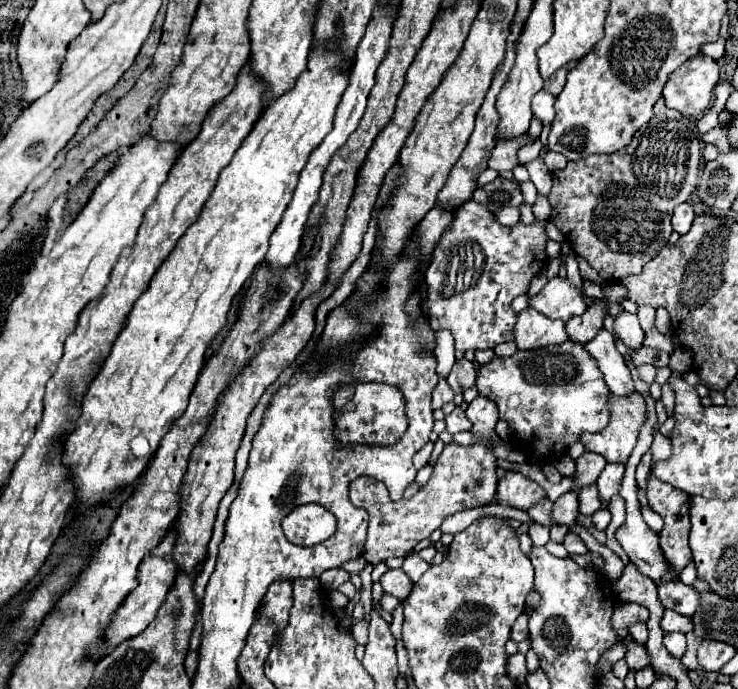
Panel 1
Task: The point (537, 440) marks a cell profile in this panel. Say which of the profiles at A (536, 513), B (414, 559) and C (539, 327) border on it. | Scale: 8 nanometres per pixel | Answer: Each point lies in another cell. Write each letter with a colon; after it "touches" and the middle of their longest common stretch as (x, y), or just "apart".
A: apart
B: apart
C: touches (543, 347)

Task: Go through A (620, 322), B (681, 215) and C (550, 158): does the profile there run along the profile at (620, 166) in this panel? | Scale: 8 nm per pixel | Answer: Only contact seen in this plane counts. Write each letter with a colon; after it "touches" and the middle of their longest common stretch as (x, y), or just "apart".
A: apart
B: touches (672, 214)
C: touches (560, 169)

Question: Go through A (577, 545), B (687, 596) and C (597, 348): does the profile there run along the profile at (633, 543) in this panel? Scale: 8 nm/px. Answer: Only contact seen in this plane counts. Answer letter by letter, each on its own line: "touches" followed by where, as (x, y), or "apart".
A: apart
B: touches (667, 582)
C: touches (630, 374)

